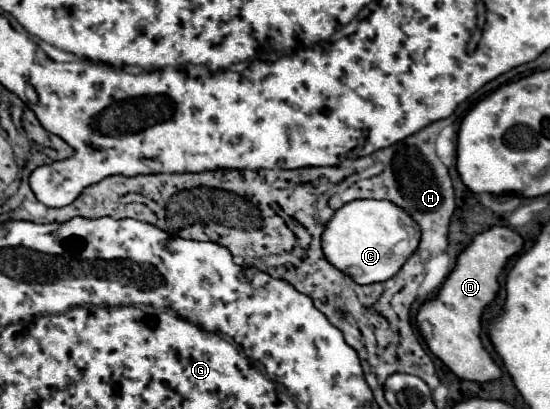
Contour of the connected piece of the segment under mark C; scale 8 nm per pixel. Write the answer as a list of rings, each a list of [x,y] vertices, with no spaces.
[[[353,200],[339,208],[323,232],[325,258],[357,284],[385,282],[395,276],[421,242],[421,228],[407,210],[389,200]]]

